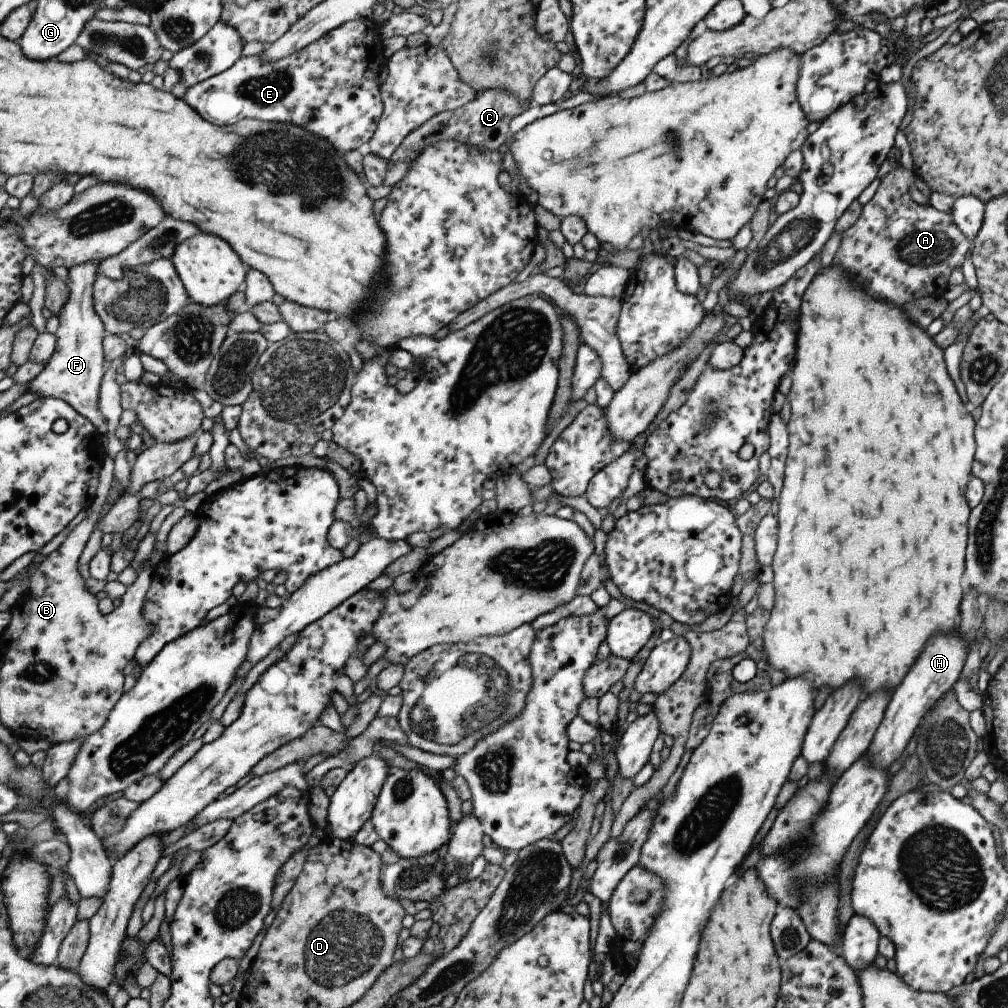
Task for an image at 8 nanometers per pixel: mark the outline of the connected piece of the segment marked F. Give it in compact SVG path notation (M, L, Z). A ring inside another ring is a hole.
M91 261L68 270L66 283L70 288L70 299L58 316L60 326L56 332L57 350L43 372L30 382L28 391L36 392L41 397L66 400L77 412L91 420L99 432L107 435L107 419L100 409L100 390L105 376L104 340L109 332L94 307L94 282L102 262Z

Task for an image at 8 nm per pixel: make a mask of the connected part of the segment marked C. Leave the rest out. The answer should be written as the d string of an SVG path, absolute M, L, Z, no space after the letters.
M503 87L490 88L490 90L479 91L477 96L465 107L458 108L457 111L445 111L429 119L421 127L416 128L407 138L403 140L401 146L395 151L393 158L388 160L388 169L384 178L384 184L394 187L401 183L405 173L410 170L414 160L431 143L436 143L445 139L455 139L459 142L466 142L480 148L480 151L495 151L501 149L511 135L511 122L522 112L526 106L523 101L514 97Z

